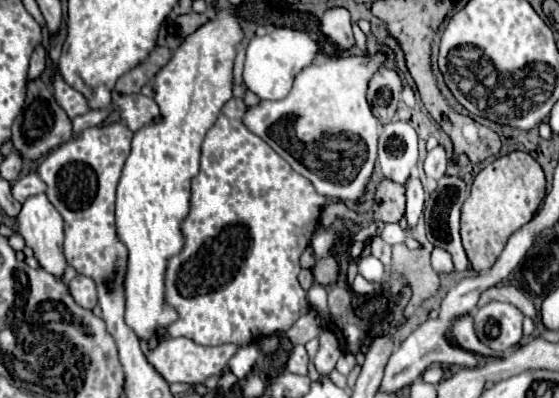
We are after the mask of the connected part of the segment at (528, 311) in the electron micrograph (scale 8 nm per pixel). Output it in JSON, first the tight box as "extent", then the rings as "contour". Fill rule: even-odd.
{"extent":[477,285,537,319],"contour":[[[497,285],[497,287],[487,289],[487,291],[481,295],[477,307],[483,307],[483,305],[491,303],[493,299],[495,299],[495,301],[503,301],[503,303],[511,303],[511,305],[515,305],[525,317],[535,319],[535,315],[537,315],[535,305],[533,305],[533,303],[519,291],[519,289],[515,289],[515,287],[511,287],[511,285]]]}

